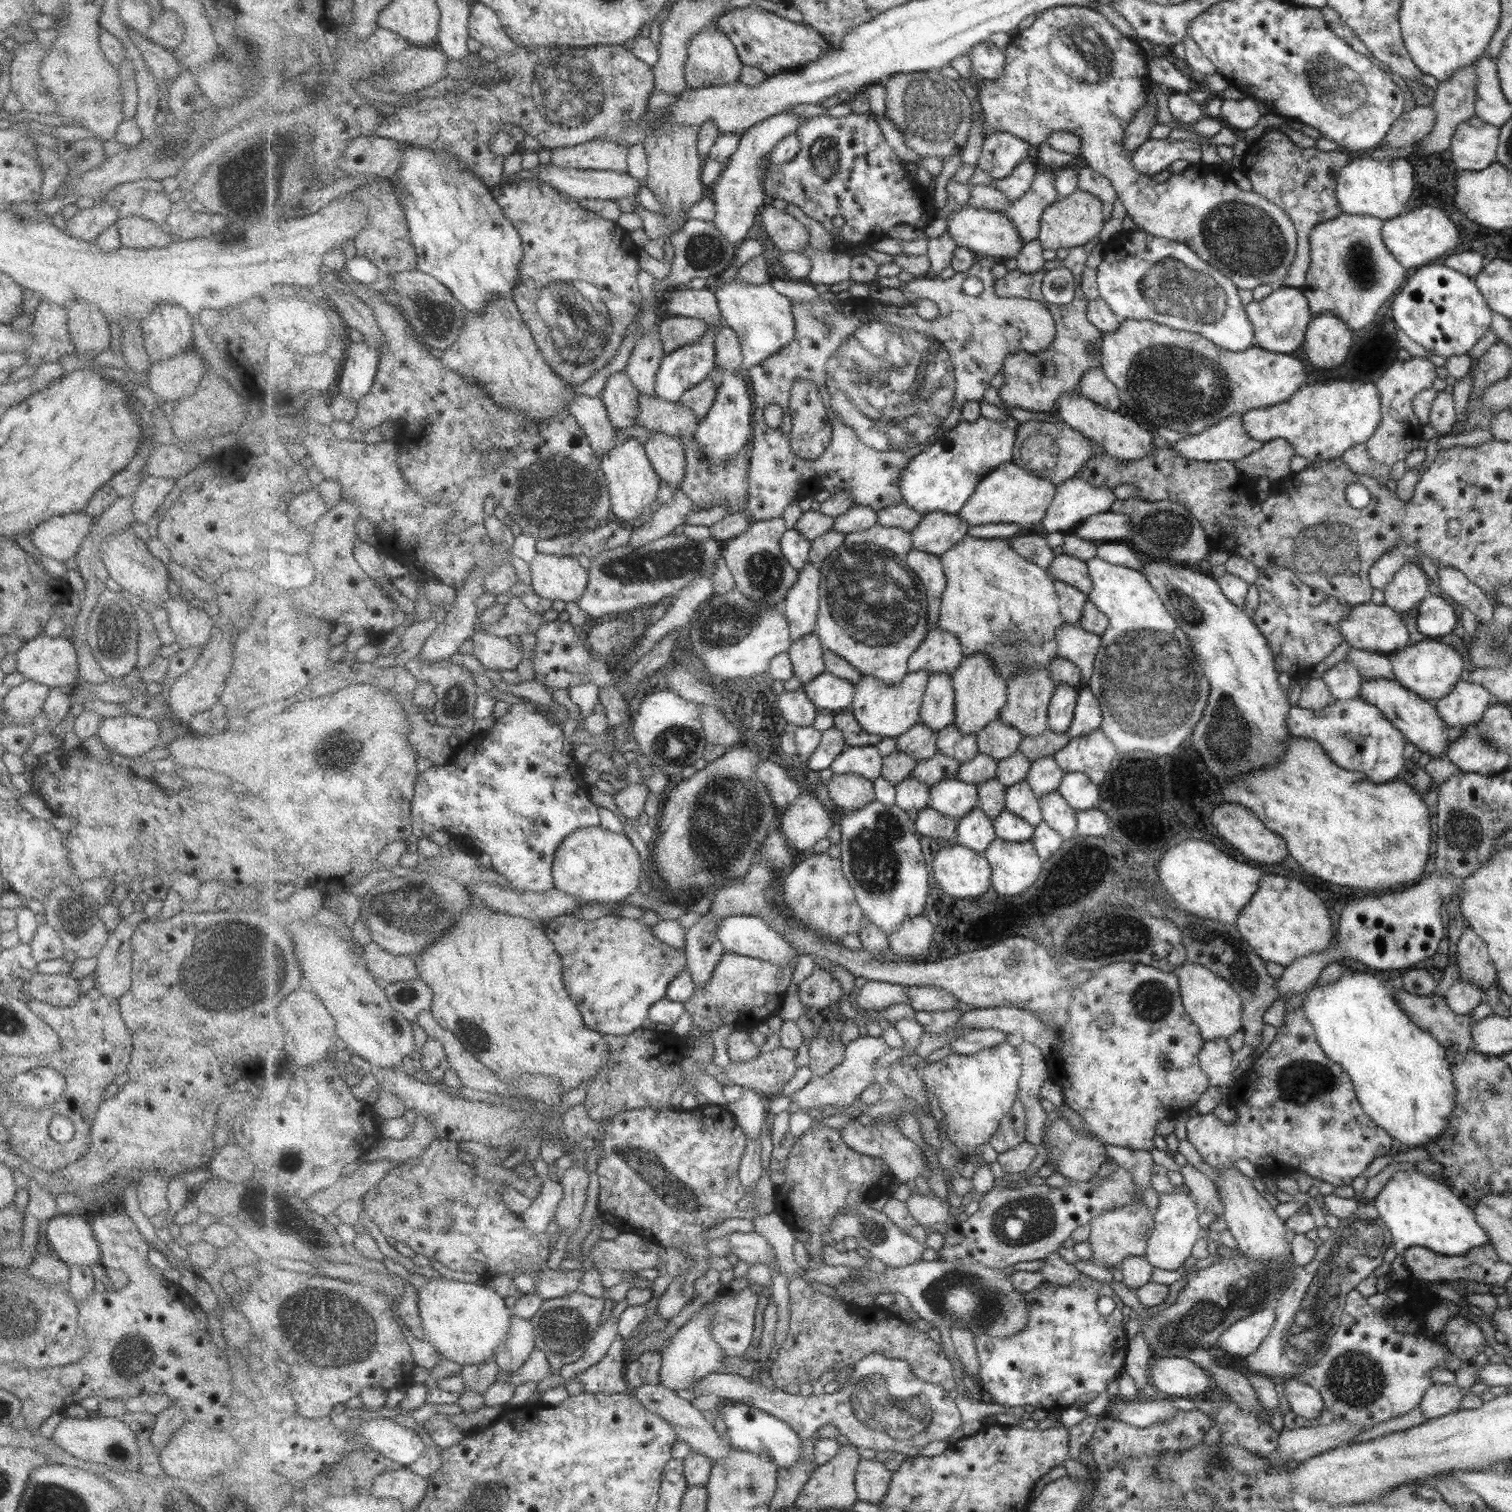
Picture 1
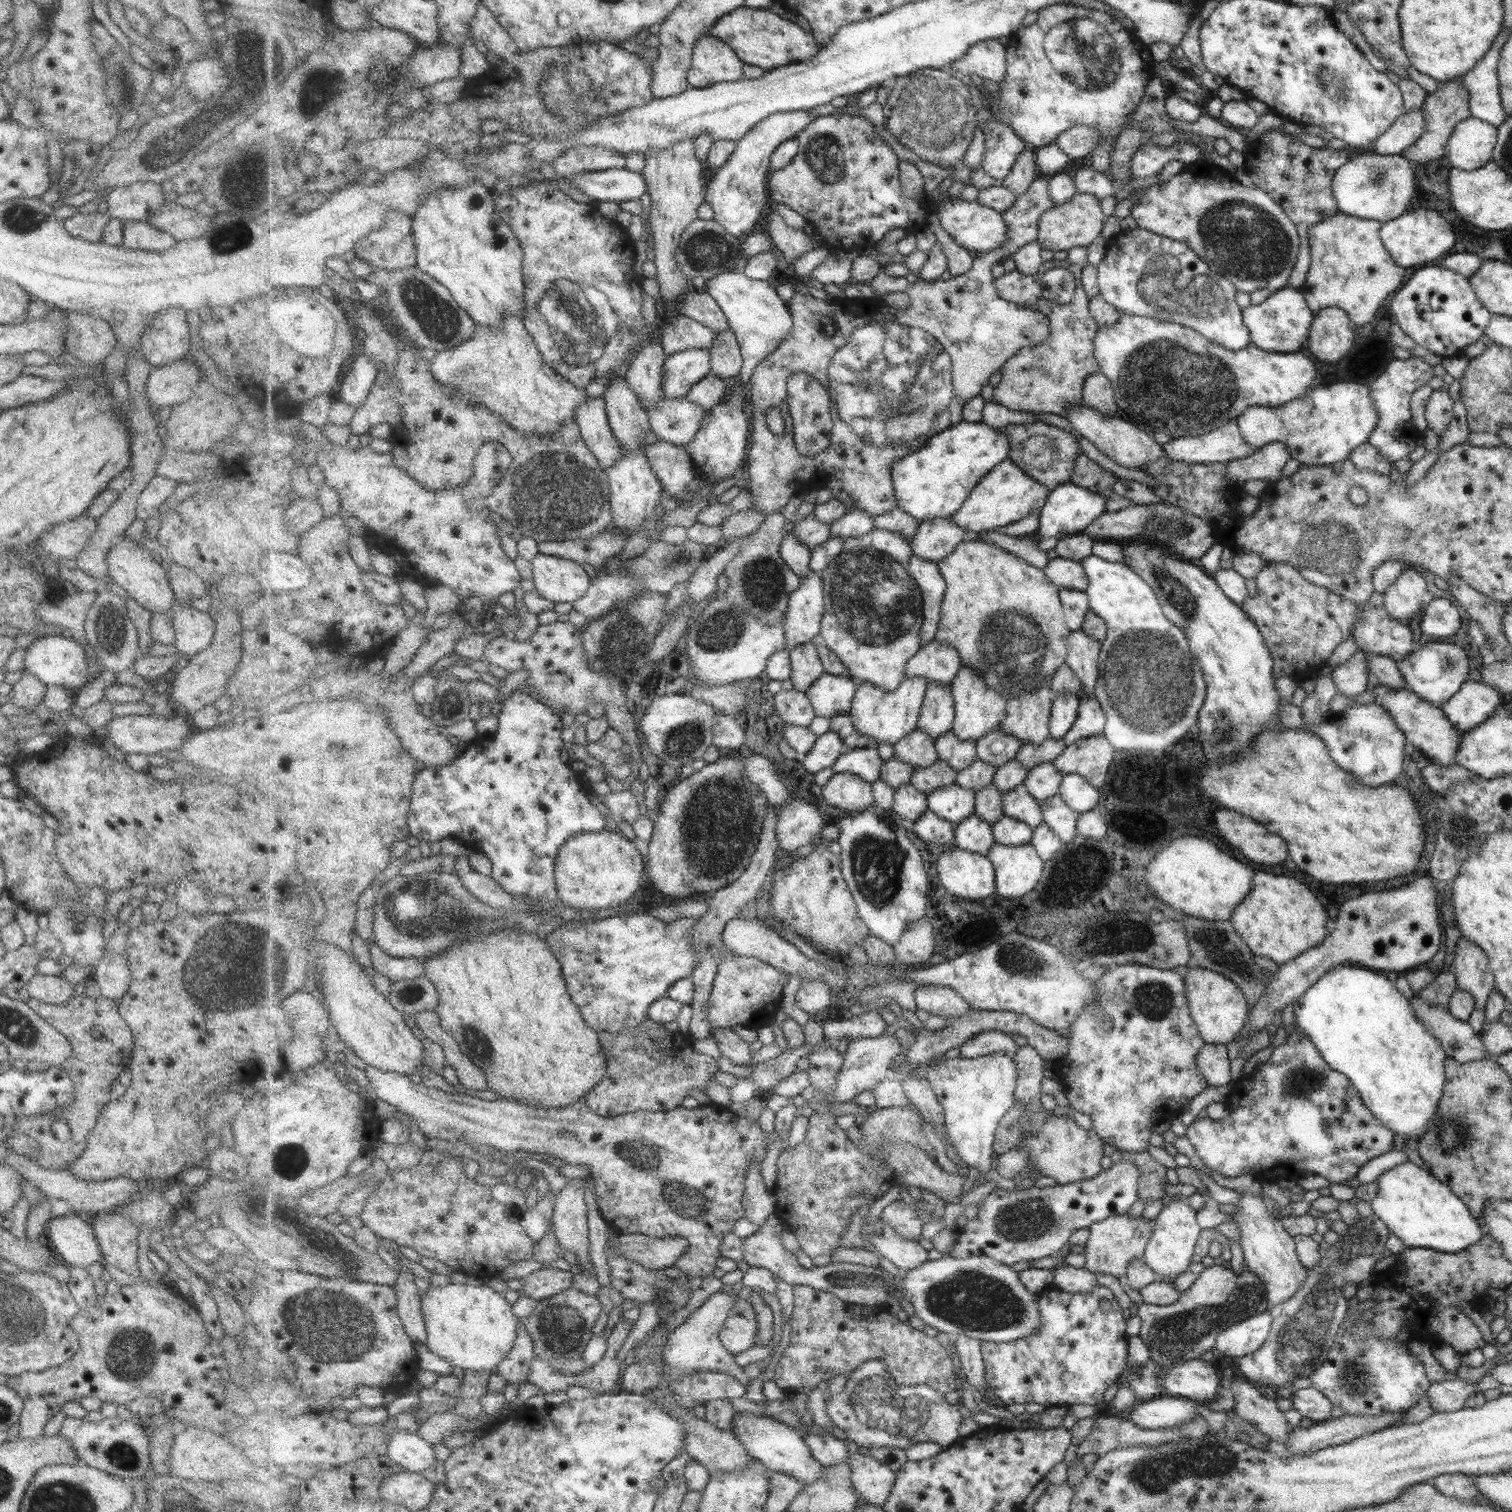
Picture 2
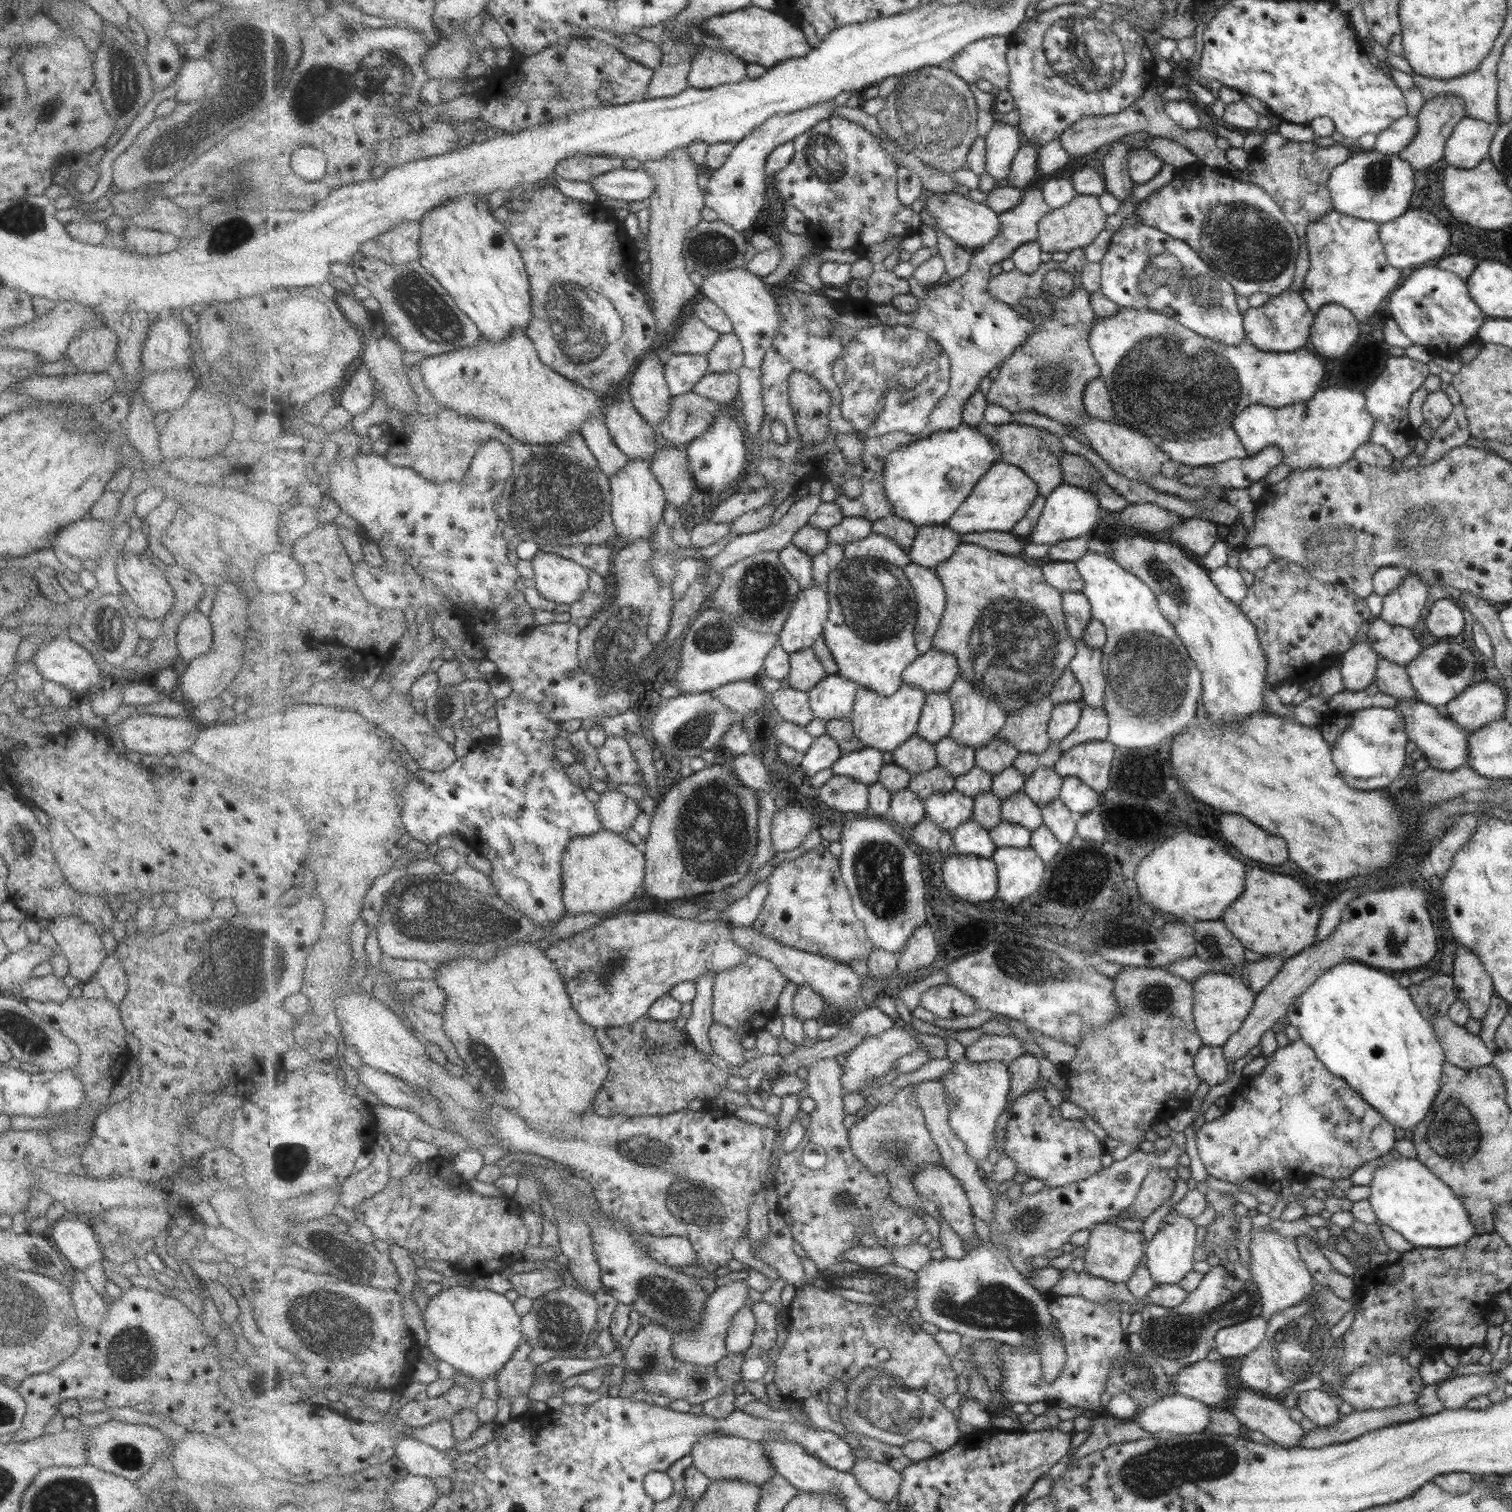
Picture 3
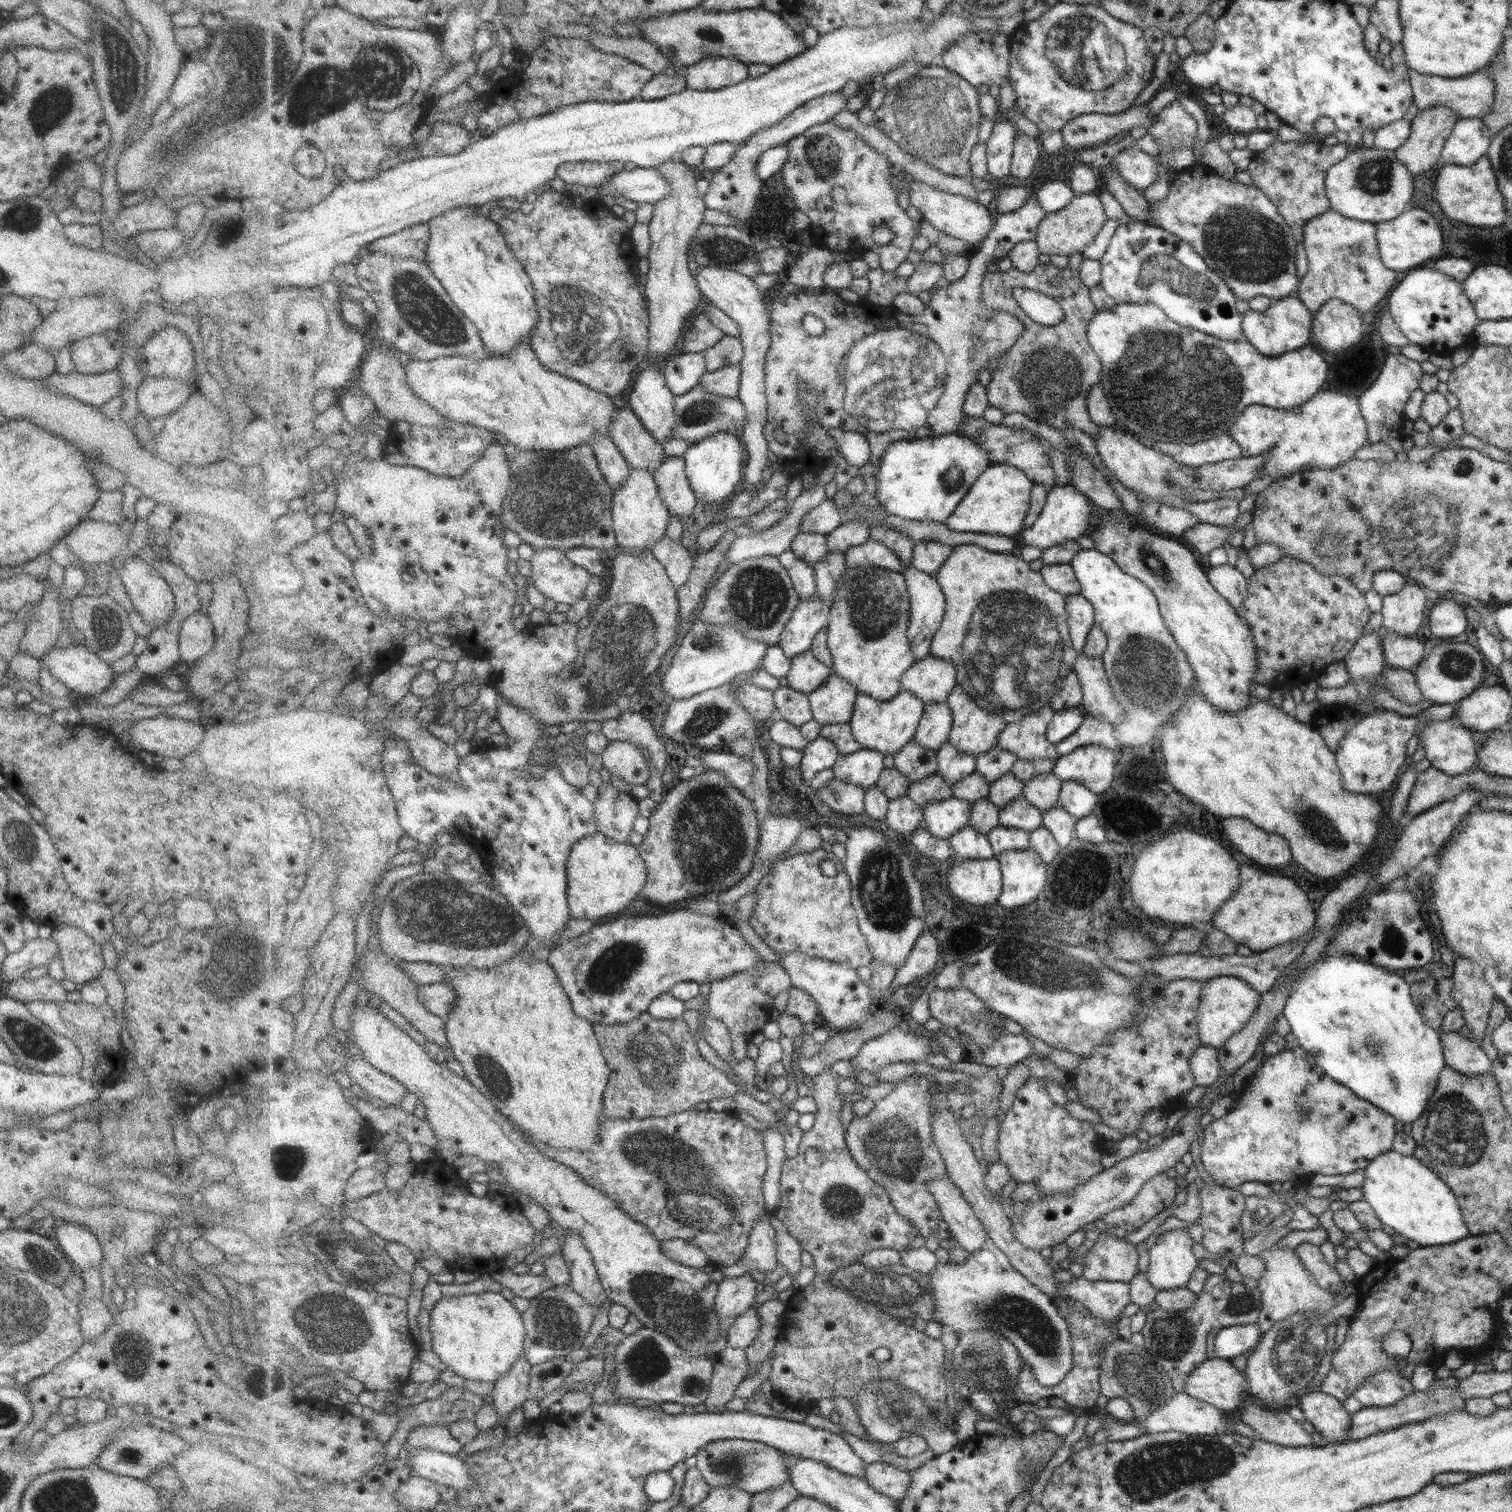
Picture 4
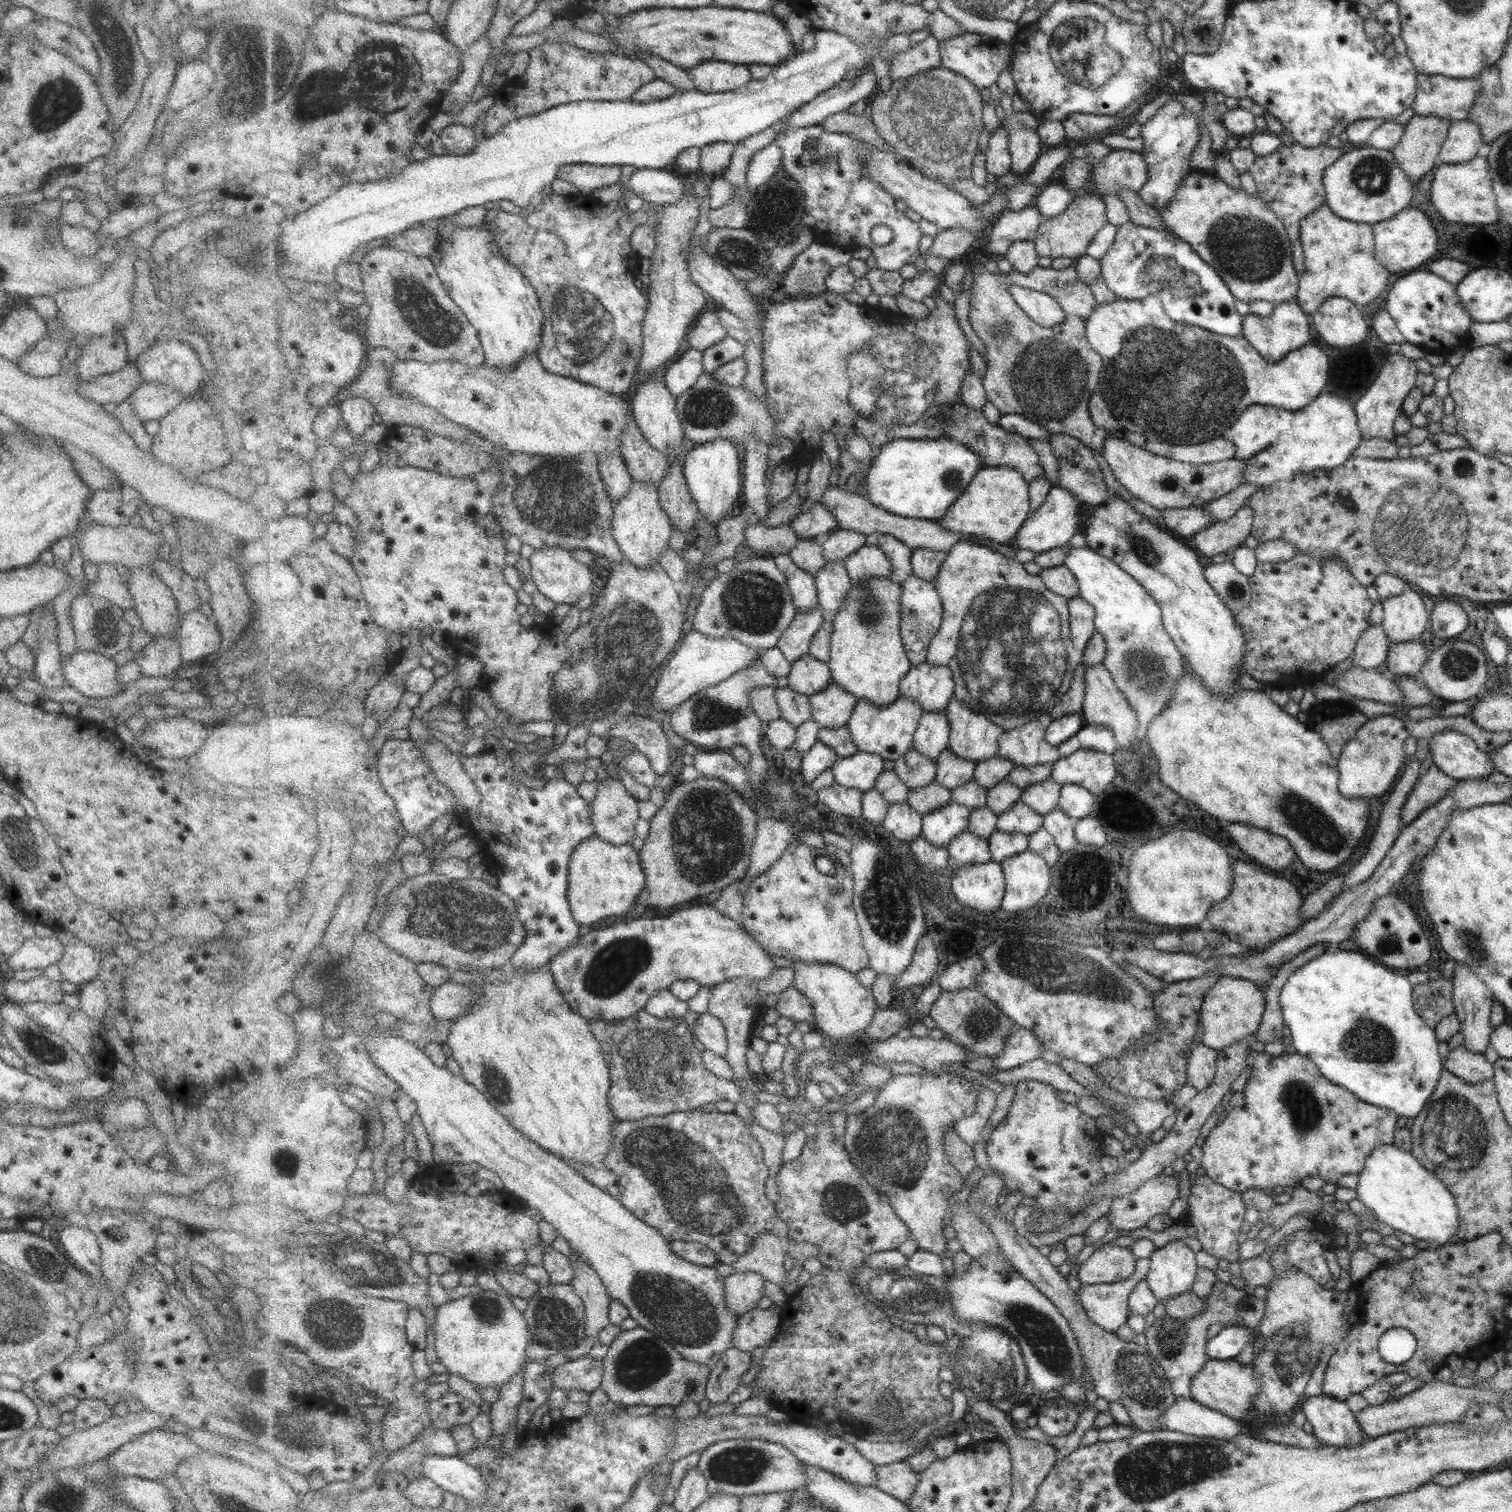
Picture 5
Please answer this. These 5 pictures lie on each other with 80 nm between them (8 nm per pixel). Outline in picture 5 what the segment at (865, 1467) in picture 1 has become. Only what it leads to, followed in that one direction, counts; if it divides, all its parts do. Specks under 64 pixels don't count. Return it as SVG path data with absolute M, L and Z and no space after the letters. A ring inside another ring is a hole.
M905 1461L876 1466L877 1482L879 1490L891 1494L894 1498L907 1503L911 1496L917 1492L920 1473Z

